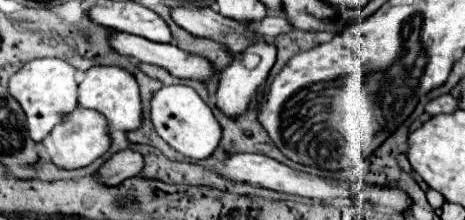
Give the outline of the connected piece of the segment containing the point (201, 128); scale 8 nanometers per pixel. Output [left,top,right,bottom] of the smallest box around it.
[150,85,222,159]

